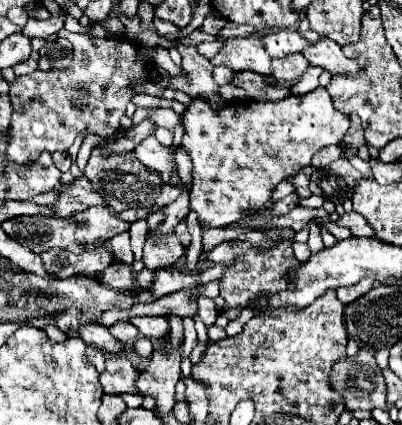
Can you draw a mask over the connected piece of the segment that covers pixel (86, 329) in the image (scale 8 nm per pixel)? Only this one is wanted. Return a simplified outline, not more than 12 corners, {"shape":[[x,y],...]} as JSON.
{"shape":[[95,323],[79,327],[77,335],[87,345],[97,345],[109,355],[119,355],[123,345]]}

